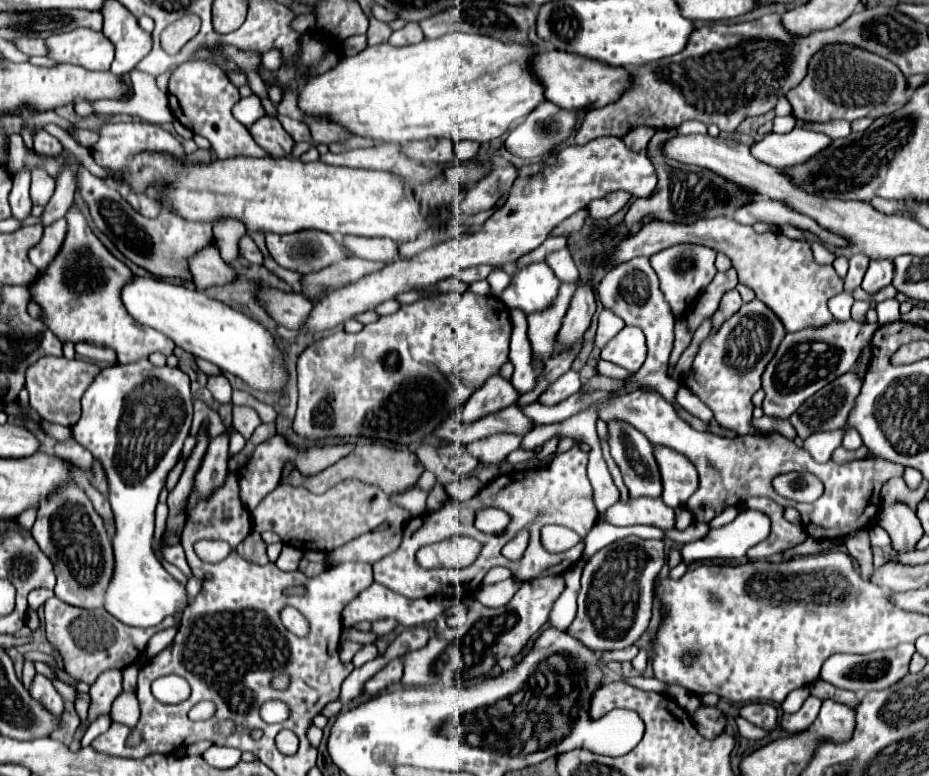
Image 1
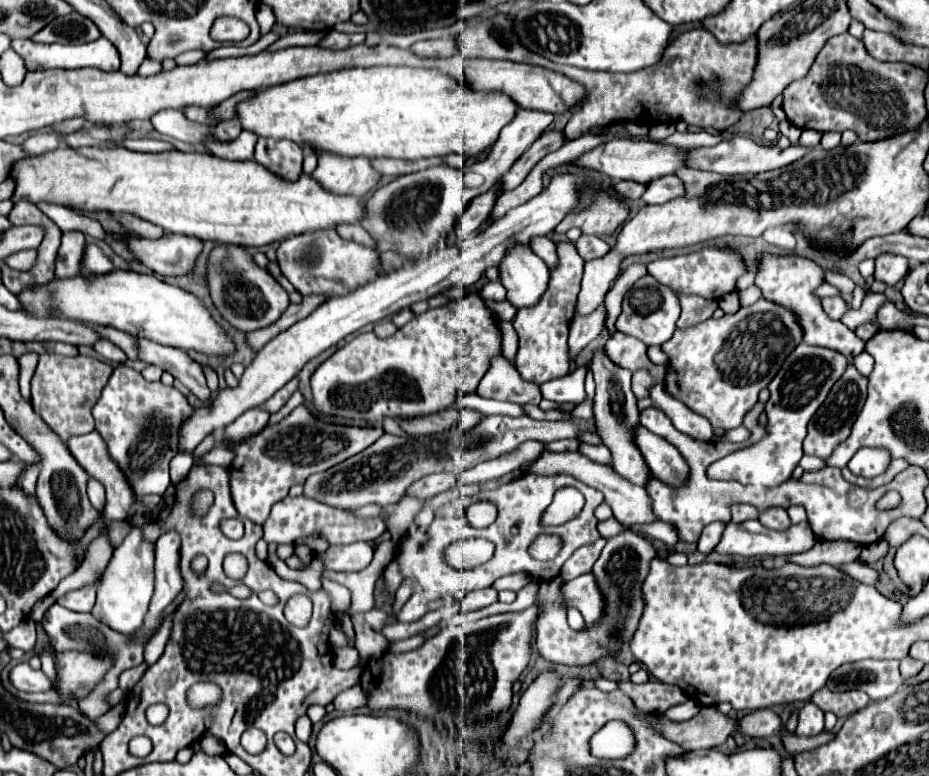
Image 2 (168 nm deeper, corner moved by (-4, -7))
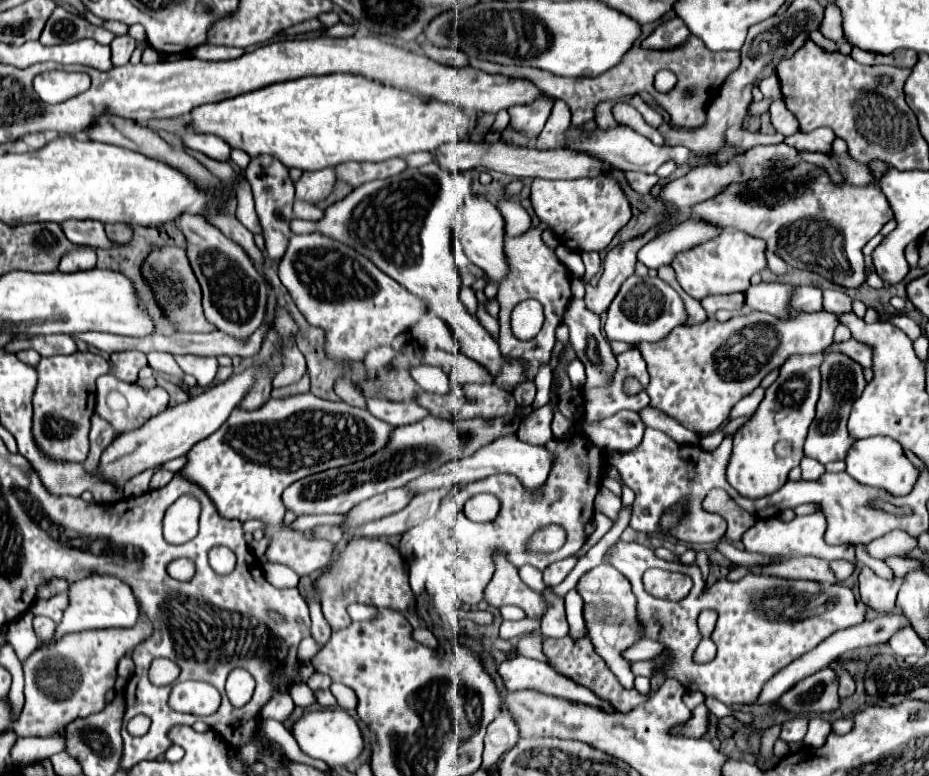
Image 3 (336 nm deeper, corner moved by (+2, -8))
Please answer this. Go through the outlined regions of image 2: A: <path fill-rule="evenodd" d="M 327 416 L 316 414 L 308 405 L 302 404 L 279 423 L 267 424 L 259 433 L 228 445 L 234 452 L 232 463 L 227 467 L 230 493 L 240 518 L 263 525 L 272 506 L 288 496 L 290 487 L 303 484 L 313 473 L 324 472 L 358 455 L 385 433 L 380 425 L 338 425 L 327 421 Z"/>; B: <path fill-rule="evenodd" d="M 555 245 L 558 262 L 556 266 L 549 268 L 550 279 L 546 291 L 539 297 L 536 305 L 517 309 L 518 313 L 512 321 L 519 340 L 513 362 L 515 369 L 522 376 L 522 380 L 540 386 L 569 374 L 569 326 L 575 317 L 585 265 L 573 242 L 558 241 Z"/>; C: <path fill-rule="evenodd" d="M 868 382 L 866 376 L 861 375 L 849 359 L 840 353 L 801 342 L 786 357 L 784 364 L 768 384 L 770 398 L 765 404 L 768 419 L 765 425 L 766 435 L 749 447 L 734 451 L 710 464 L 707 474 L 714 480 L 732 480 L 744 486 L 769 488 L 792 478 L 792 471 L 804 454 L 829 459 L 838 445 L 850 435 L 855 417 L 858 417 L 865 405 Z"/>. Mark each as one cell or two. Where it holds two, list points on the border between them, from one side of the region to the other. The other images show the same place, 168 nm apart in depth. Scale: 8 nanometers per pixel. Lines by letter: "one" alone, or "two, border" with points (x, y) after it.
A: one
B: one
C: two, border (849, 362), (808, 422), (807, 432), (802, 442), (804, 453)

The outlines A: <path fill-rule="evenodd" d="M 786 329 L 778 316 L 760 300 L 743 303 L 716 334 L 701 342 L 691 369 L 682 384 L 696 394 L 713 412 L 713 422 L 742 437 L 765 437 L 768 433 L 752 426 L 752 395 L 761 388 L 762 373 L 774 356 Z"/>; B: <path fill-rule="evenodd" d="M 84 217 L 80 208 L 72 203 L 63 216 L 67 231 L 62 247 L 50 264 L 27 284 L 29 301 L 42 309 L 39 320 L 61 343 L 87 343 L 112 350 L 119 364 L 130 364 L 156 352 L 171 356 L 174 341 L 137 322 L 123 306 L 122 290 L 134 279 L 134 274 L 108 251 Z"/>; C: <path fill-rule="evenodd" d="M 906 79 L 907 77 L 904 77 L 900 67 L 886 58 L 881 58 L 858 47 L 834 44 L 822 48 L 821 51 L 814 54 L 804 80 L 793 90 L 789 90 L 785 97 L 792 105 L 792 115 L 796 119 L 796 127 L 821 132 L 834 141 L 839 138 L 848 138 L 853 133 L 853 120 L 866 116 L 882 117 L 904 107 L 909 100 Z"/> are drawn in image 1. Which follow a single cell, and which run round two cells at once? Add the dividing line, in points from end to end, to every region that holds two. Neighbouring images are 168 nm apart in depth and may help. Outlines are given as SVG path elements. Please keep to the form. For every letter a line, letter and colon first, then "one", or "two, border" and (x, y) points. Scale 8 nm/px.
A: one
B: one
C: two, border (796, 119), (817, 122), (840, 118), (847, 119), (851, 123)

